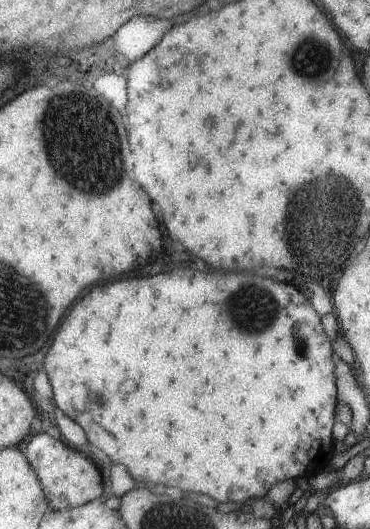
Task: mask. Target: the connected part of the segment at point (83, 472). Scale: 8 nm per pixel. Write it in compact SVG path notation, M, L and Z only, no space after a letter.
M43 430L29 441L25 455L41 482L49 509L74 508L94 499L103 498L104 483L101 480L100 469L86 453L65 440L57 440Z

